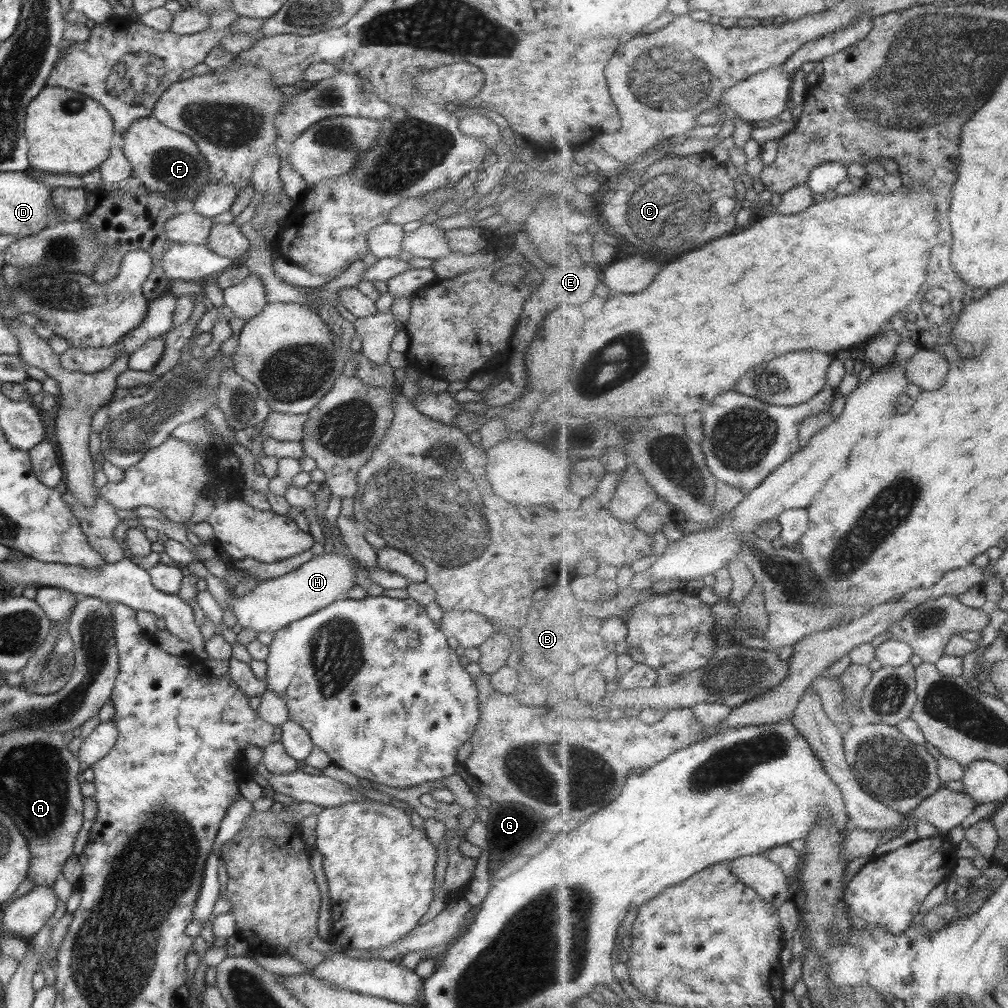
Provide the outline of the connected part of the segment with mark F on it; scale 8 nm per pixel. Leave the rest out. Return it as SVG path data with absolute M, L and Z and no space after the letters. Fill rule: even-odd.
M152 116L136 118L122 132L122 153L131 165L132 174L148 191L158 193L175 201L192 198L208 182L205 159L194 142L180 132L161 124Z

